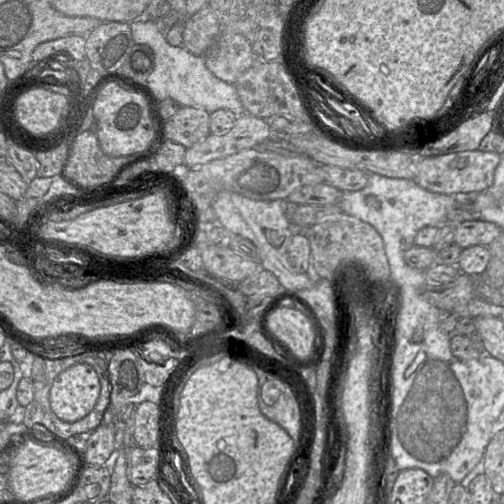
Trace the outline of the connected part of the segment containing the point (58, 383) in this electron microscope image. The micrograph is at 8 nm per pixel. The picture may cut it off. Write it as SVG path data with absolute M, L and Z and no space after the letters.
M76 364L61 372L53 381L49 402L53 413L64 422L86 417L100 396L100 380L88 364Z

